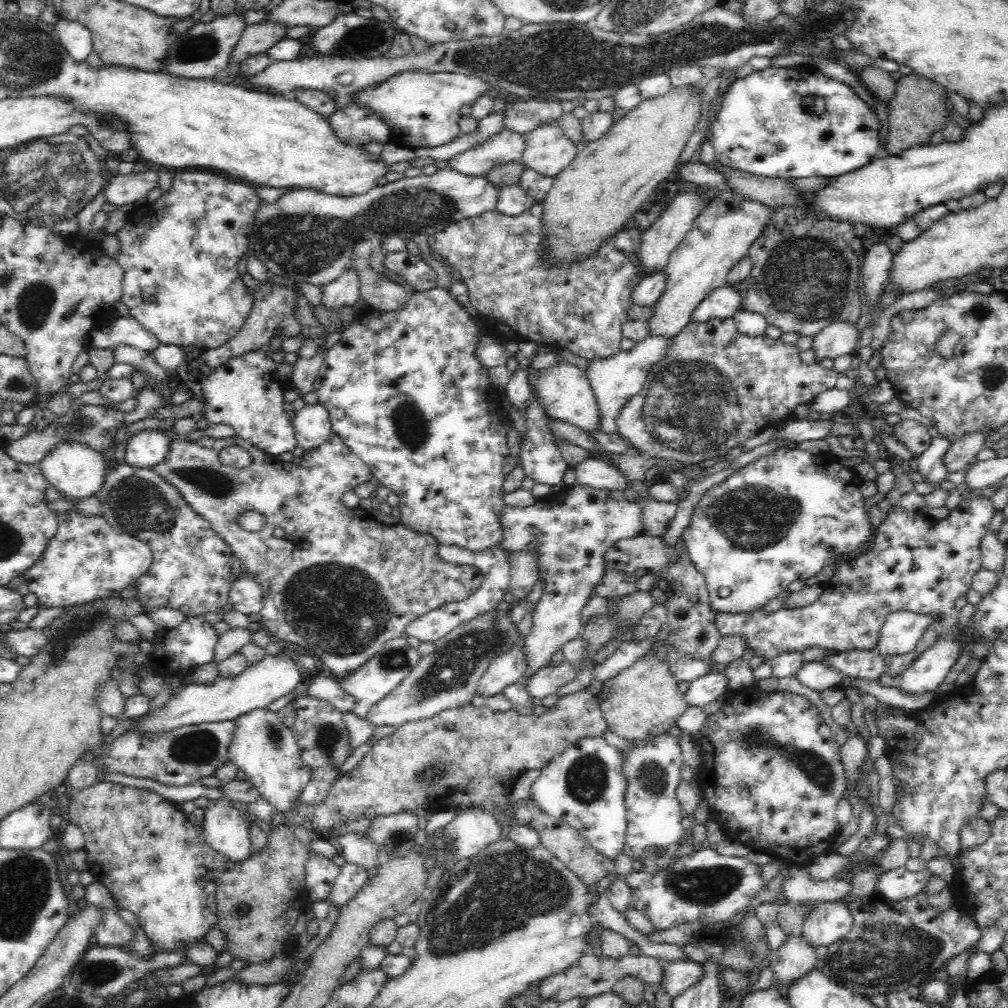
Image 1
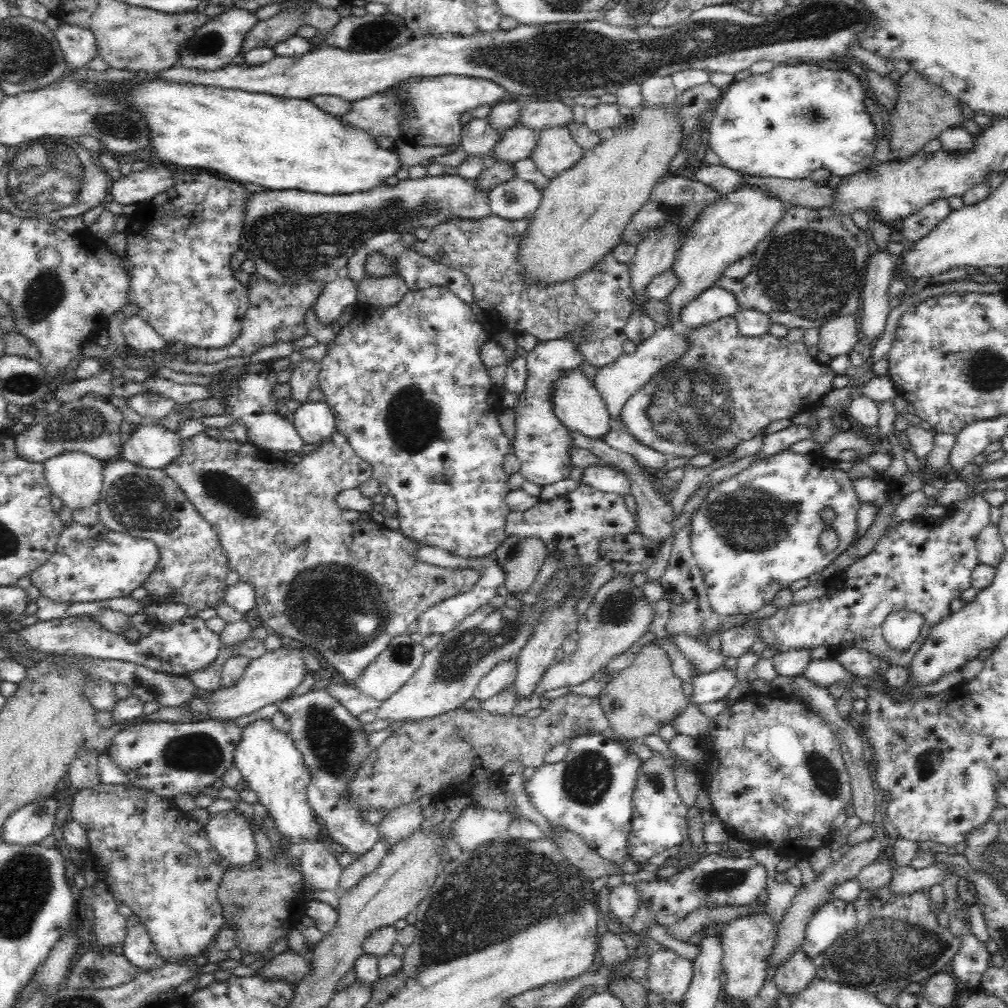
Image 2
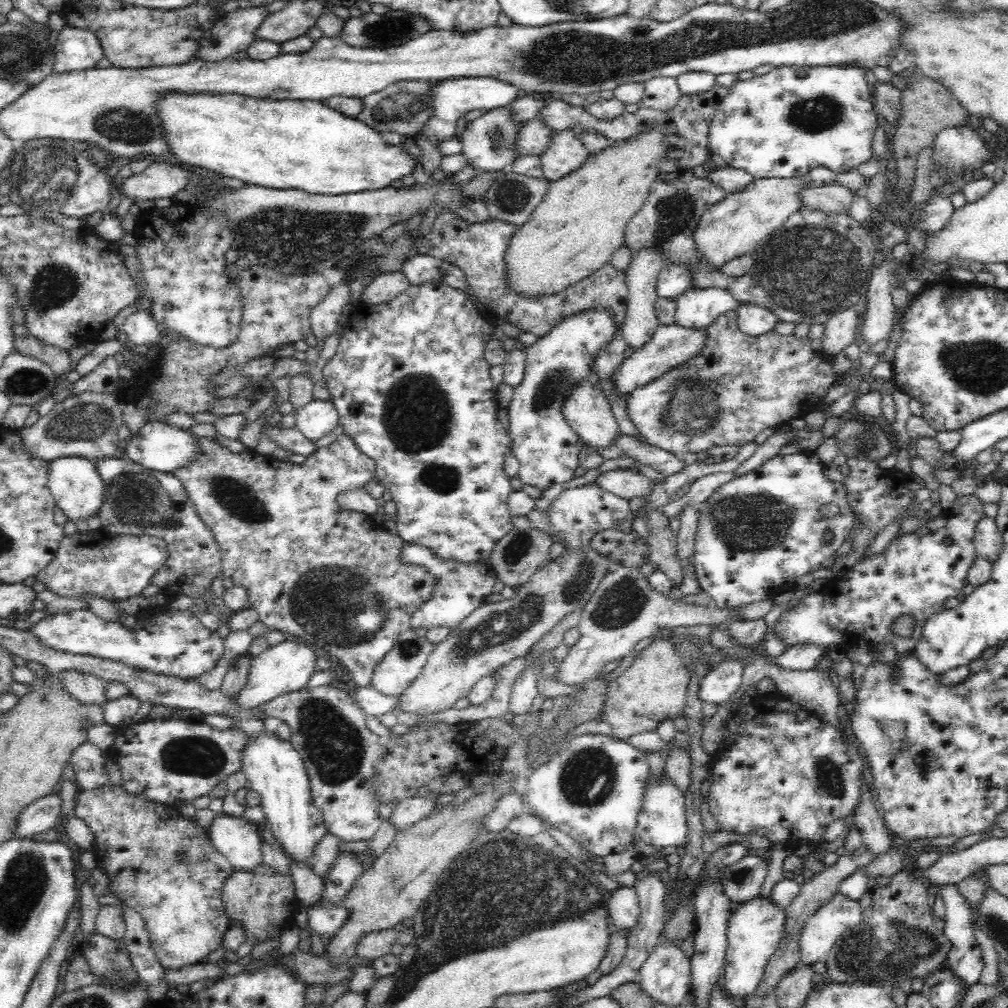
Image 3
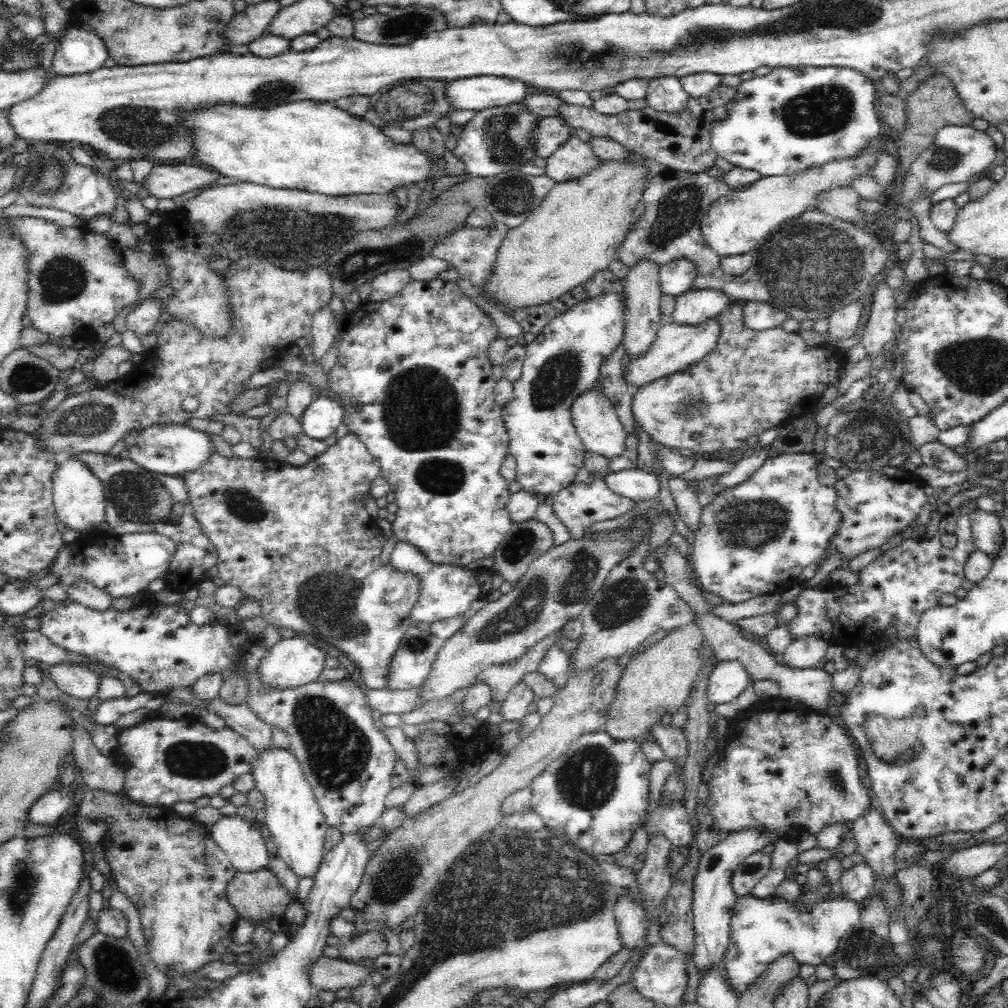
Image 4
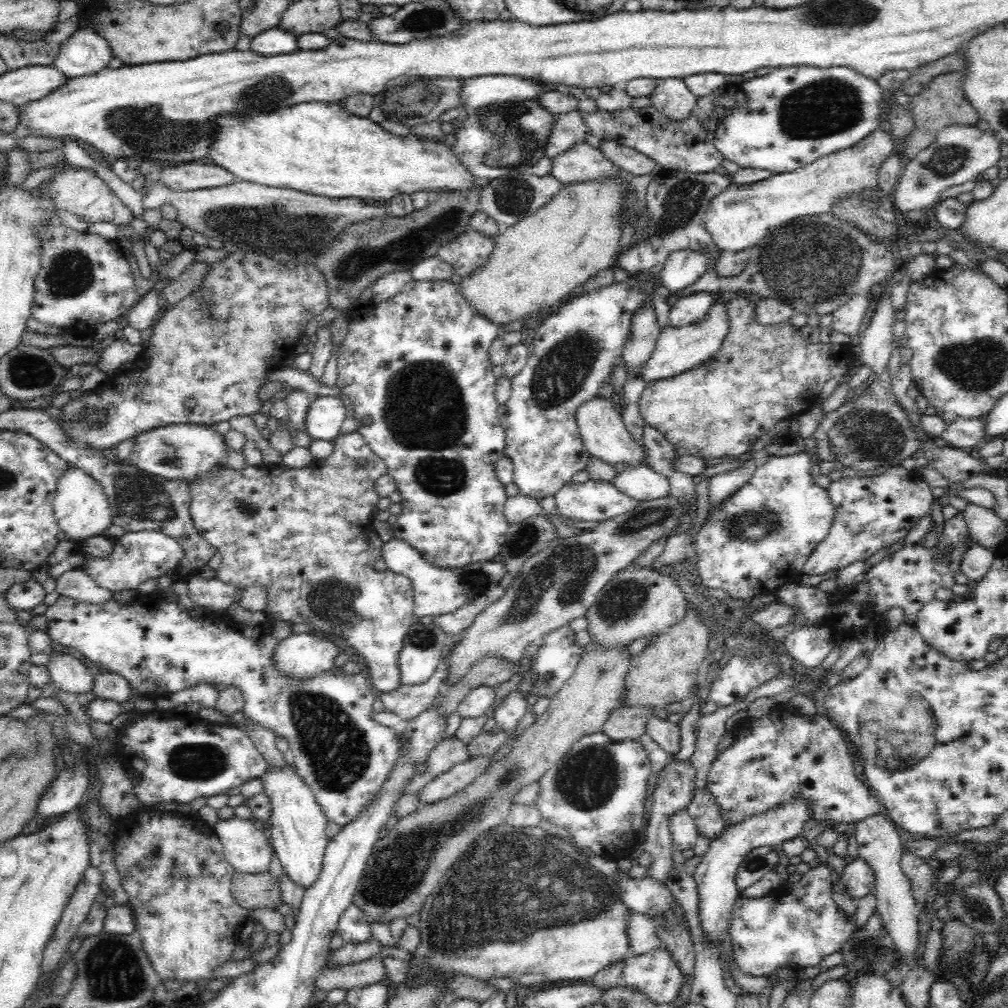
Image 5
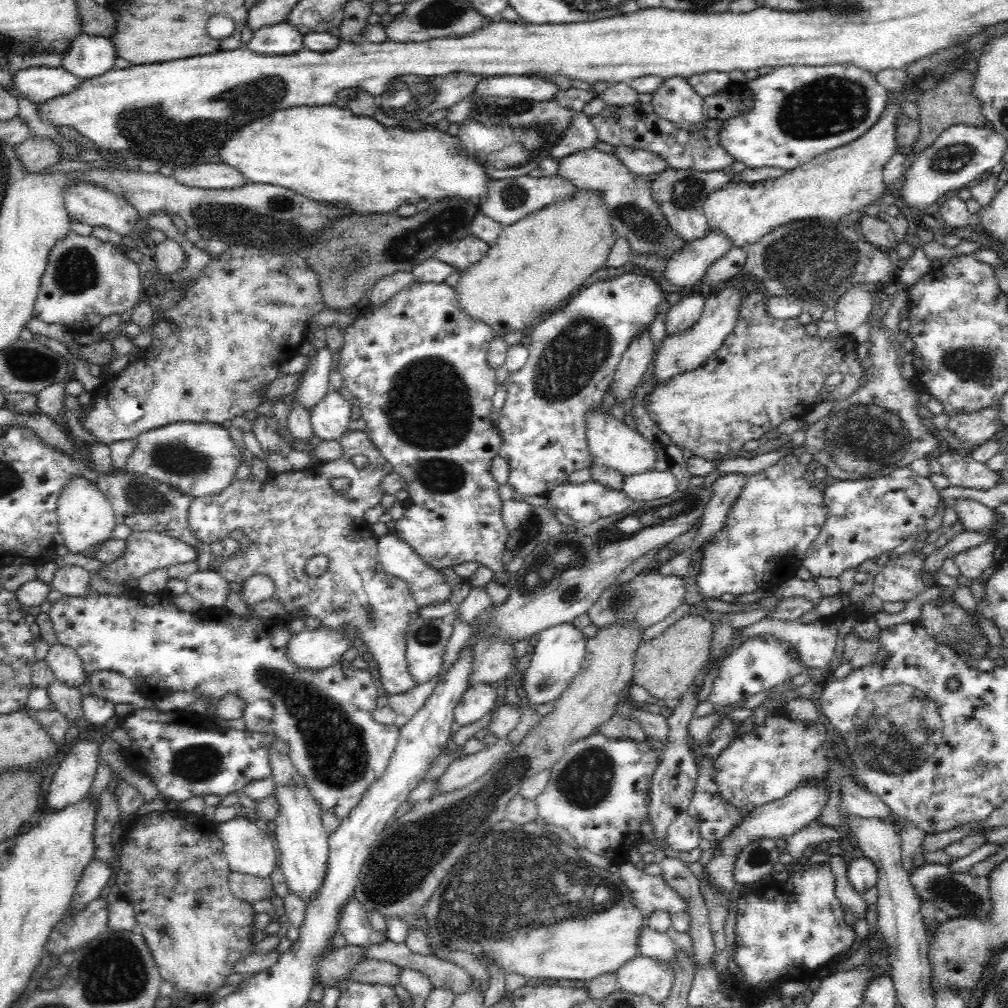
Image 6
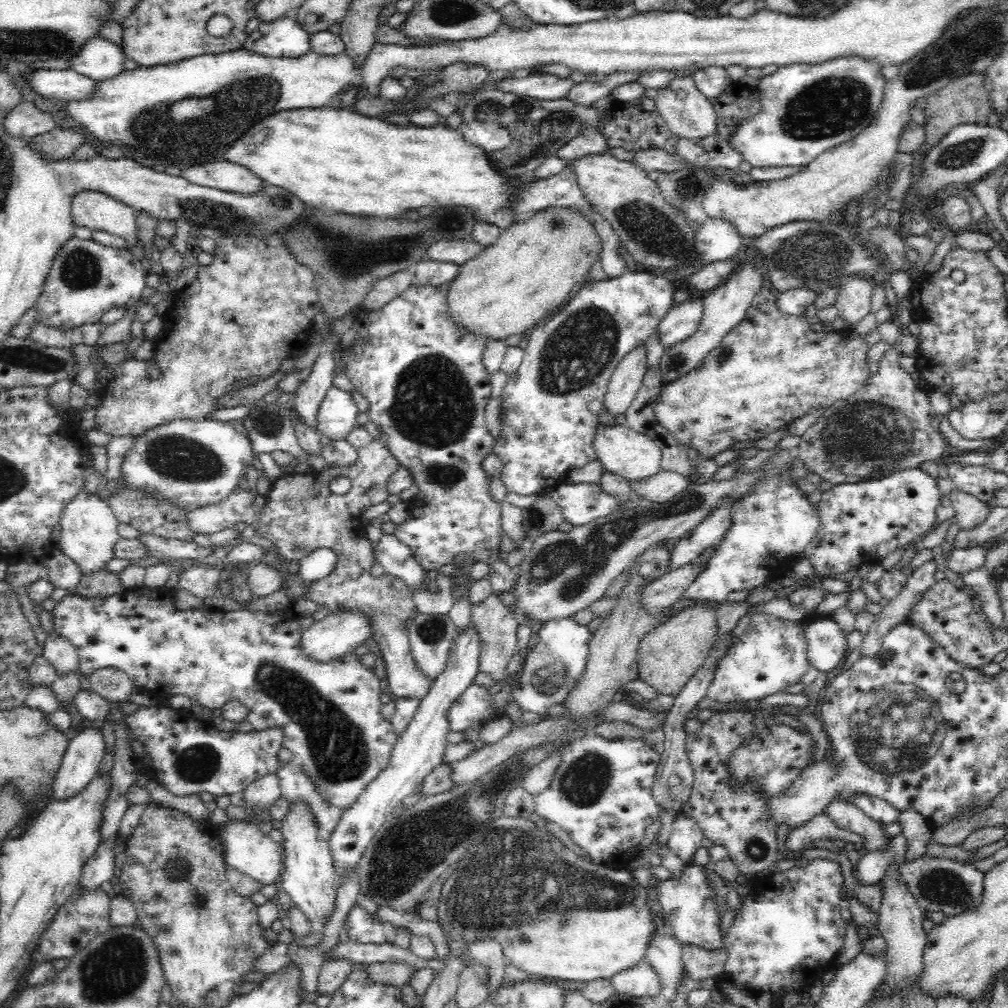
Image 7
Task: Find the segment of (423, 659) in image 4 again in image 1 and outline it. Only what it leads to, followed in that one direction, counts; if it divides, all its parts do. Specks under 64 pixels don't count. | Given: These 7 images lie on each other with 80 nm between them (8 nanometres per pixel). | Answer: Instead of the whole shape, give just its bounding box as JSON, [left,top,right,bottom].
[336,636,420,719]

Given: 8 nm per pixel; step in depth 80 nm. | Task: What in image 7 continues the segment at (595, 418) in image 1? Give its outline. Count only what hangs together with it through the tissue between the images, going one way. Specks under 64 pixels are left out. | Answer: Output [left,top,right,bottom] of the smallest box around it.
[592,423,660,481]

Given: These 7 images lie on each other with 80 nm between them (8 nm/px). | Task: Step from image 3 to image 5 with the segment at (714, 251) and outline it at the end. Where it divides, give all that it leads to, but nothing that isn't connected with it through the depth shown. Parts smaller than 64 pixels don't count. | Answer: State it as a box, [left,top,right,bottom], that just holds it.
[704,130,898,252]

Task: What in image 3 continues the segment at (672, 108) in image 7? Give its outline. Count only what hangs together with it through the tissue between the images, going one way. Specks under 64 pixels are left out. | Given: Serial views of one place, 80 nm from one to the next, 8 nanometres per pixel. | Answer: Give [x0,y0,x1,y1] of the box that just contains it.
[640,77,682,113]

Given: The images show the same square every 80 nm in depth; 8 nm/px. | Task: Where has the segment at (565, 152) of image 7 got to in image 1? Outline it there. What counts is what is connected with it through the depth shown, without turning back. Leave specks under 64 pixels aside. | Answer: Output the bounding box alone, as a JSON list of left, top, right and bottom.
[447,130,524,176]

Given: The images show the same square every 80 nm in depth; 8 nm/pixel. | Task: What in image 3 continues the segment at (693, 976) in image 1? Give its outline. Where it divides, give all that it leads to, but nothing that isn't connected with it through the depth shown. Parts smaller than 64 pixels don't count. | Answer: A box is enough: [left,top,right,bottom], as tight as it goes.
[637,943,691,1007]

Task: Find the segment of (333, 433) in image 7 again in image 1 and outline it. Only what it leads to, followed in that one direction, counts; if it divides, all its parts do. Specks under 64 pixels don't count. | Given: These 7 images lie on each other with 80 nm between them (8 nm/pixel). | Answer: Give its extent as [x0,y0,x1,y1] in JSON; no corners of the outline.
[292,405,333,451]

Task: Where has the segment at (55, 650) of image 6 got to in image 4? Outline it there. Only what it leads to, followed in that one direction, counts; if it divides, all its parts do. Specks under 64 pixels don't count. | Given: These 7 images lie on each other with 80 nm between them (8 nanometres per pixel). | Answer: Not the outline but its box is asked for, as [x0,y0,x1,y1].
[50,664,100,700]

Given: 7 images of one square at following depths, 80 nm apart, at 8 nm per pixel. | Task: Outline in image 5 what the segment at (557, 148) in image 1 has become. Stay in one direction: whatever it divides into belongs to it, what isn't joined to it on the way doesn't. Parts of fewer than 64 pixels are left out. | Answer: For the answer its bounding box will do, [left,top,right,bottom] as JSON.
[550,141,621,185]

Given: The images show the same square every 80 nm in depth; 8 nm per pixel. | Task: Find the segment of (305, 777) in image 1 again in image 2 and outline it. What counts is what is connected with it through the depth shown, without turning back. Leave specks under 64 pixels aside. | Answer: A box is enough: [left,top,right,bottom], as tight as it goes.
[235,718,320,844]

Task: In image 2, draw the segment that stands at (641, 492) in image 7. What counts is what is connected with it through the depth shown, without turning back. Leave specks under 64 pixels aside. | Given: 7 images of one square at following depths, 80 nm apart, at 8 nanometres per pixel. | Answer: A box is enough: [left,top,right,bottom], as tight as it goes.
[580,463,632,496]

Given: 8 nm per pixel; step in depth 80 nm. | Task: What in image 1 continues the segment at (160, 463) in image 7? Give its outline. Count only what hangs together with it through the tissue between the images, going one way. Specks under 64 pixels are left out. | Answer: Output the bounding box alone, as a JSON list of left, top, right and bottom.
[125,430,170,469]

